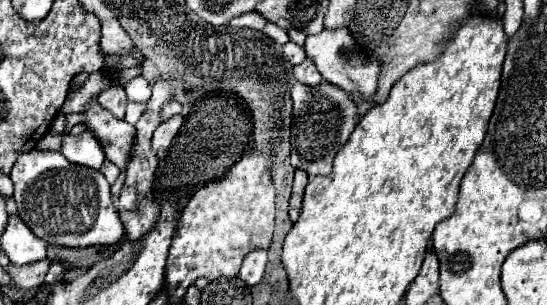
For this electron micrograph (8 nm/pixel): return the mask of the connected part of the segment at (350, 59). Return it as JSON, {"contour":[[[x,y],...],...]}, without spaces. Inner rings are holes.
{"contour":[[[324,28],[320,34],[308,36],[304,42],[304,52],[306,58],[310,58],[316,64],[324,82],[330,82],[346,92],[360,92],[364,98],[370,98],[376,92],[380,64],[360,54],[354,38],[346,28],[336,28],[336,30]]]}

